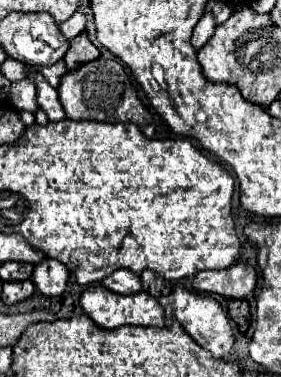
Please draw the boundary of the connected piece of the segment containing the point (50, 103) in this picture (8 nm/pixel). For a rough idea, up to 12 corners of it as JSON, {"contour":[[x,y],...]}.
{"contour":[[31,68],[37,102],[51,122],[65,118],[57,90]]}

